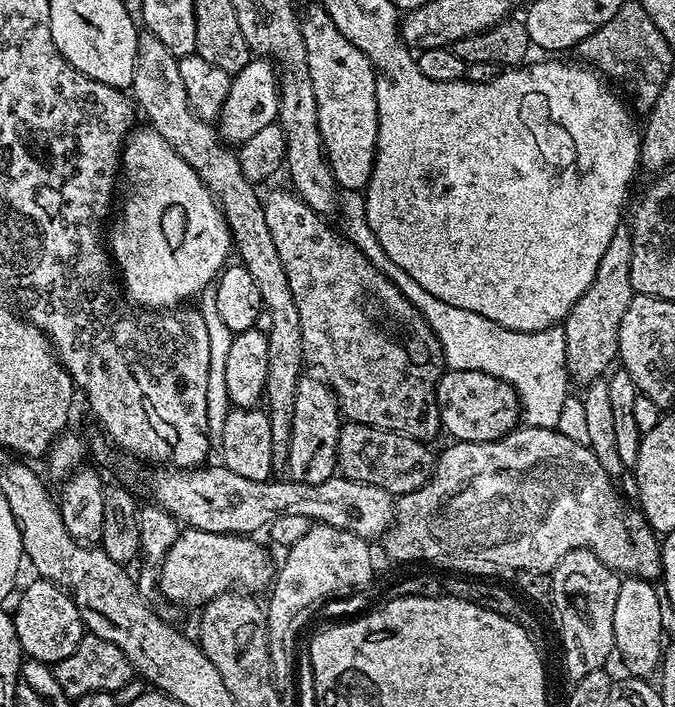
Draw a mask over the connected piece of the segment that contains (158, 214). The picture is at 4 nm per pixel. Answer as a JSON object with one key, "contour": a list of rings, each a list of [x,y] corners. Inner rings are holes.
{"contour":[[[151,126],[143,127],[137,127],[129,135],[128,139],[124,141],[124,151],[122,153],[122,188],[124,184],[124,201],[120,204],[120,213],[117,214],[116,221],[114,221],[114,216],[110,224],[110,256],[114,261],[115,267],[118,269],[119,275],[122,277],[123,295],[133,305],[139,306],[144,310],[167,310],[183,305],[187,301],[184,300],[187,296],[192,296],[192,298],[199,297],[200,293],[209,287],[219,277],[220,273],[224,271],[230,260],[228,252],[230,256],[234,245],[232,242],[232,231],[228,228],[223,210],[221,210],[215,198],[210,194],[210,190],[198,178],[198,174],[194,174],[194,170],[190,170],[190,166],[186,166],[186,162],[182,162],[182,158],[170,147],[166,142],[166,138],[162,138],[162,134],[155,132]]]}

